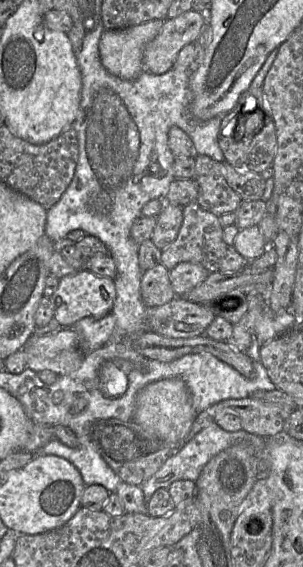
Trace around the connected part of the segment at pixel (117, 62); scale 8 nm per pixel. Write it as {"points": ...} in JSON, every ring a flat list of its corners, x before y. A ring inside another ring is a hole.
{"points":[[152,20,134,27,105,29,99,41,103,67,123,80,135,80,145,70,143,50,160,32,165,20]]}

